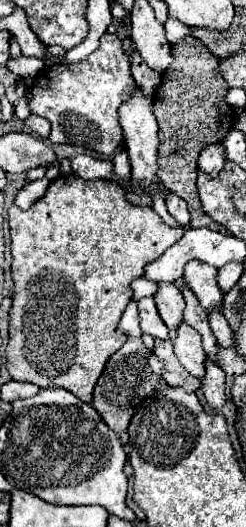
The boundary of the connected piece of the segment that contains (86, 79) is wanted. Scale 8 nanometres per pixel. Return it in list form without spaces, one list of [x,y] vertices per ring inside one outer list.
[[[105,32],[99,48],[93,54],[89,54],[85,60],[75,62],[75,64],[45,66],[37,74],[35,84],[31,88],[27,88],[29,108],[31,108],[33,114],[43,116],[51,122],[49,140],[53,144],[75,144],[75,146],[93,150],[97,154],[111,156],[117,150],[117,146],[123,142],[117,108],[123,102],[123,98],[127,98],[127,92],[129,92],[131,86],[133,86],[133,76],[131,76],[131,68],[129,68],[129,58],[123,52],[123,42],[119,40],[117,34]]]

